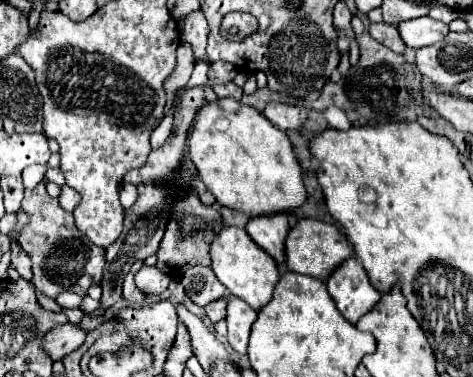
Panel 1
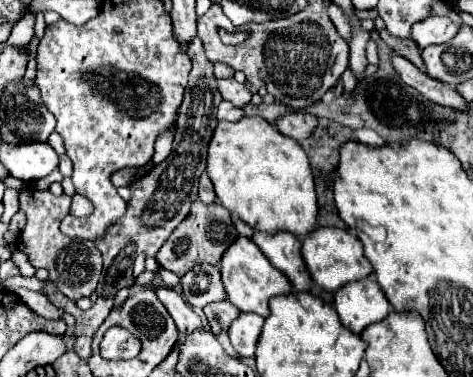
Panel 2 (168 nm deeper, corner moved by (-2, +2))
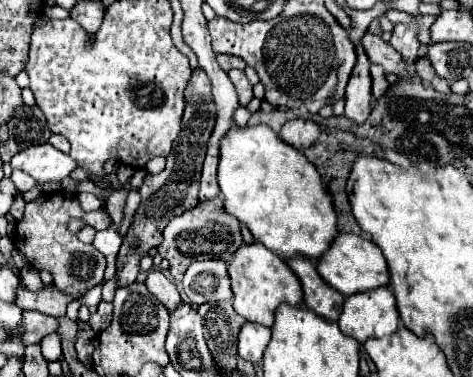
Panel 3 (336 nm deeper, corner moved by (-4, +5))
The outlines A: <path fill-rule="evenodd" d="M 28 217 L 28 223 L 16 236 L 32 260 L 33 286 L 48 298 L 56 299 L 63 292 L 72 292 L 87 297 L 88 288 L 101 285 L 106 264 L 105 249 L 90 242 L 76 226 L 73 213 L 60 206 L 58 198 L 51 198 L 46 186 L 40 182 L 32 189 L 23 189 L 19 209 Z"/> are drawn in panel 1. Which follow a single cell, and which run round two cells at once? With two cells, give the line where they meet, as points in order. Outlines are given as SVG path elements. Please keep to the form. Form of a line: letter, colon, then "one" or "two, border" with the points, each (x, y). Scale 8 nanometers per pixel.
A: one

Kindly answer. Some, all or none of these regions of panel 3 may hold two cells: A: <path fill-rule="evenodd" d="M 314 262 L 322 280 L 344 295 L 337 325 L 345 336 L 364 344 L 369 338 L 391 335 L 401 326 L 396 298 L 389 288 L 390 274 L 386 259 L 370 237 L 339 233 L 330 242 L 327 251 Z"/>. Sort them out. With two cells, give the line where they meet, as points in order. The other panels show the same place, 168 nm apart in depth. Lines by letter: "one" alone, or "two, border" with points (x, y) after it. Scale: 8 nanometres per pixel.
A: two, border (388, 286), (376, 286), (361, 290), (345, 298)

